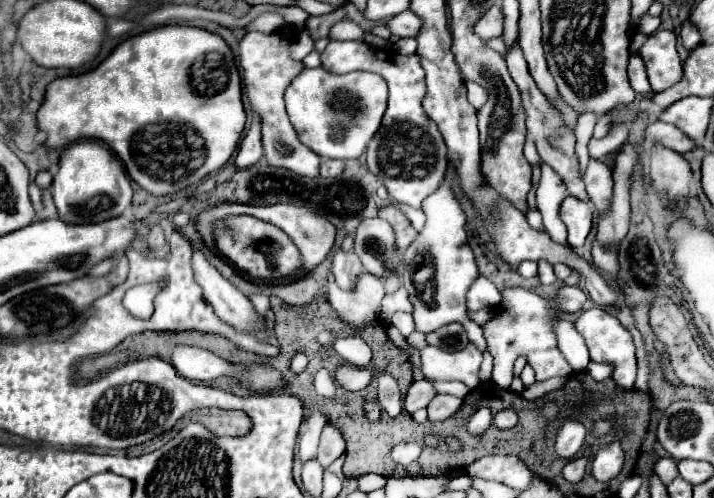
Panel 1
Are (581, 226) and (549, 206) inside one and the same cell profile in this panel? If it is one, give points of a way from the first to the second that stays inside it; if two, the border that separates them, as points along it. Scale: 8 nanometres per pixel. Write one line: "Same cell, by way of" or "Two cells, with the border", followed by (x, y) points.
Two cells, with the border (567, 194), (565, 200), (563, 200), (563, 203), (560, 207), (560, 217), (561, 220), (566, 224), (568, 244)

